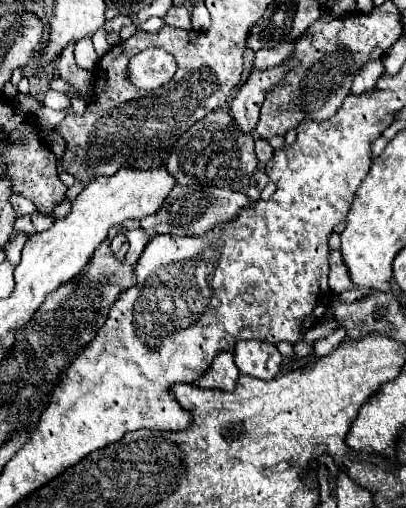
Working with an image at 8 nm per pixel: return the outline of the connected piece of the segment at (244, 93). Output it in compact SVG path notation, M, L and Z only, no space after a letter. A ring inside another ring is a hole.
M285 61L281 65L275 65L273 69L253 69L245 85L237 91L235 99L231 101L231 115L237 121L241 131L253 131L259 121L259 109L265 101L265 95L269 89L281 83L285 79L285 73L289 73L291 61Z

